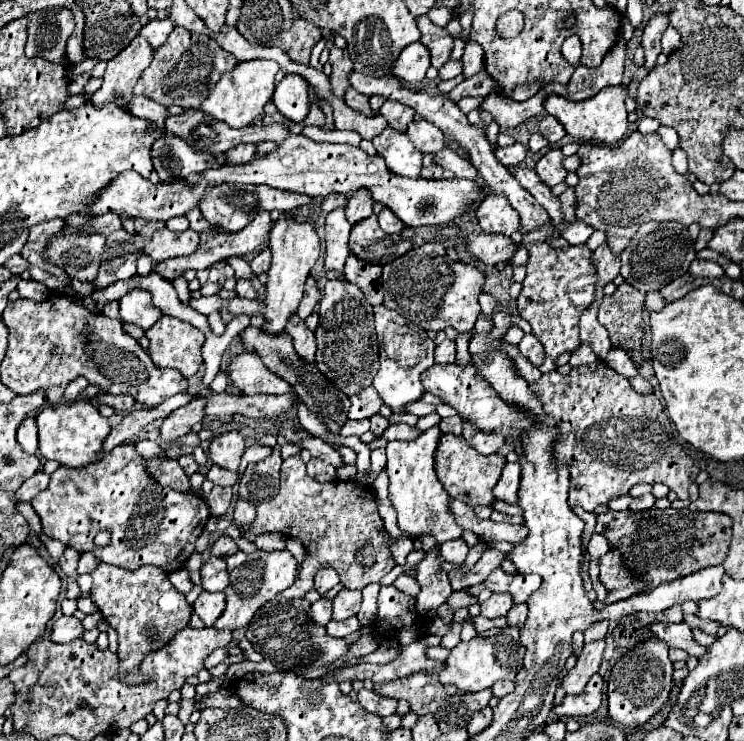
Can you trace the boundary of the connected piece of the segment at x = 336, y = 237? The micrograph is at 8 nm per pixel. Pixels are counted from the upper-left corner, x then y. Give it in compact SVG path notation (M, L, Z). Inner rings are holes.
M339 206L327 214L325 220L325 230L327 230L327 258L325 258L325 270L339 274L339 280L347 280L343 276L343 264L349 256L347 240L351 232L351 224L345 218L345 208Z

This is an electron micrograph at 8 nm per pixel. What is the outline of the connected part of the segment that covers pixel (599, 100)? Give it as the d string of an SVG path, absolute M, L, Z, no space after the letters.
M625 84L619 86L607 86L603 92L595 94L595 98L587 98L583 102L571 102L563 96L549 96L545 102L545 110L555 116L565 132L575 140L595 140L605 144L615 144L625 136L627 130L627 110L625 110L625 98L629 94L629 88Z

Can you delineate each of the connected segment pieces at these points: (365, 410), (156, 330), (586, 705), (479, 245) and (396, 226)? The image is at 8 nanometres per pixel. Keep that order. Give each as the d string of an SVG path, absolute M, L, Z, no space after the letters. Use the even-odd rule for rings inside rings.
M373 386L365 388L361 394L351 398L351 408L349 408L349 418L351 420L361 420L361 418L371 418L373 414L379 412L383 400L375 392Z
M163 316L145 336L151 340L149 354L159 368L177 368L185 378L191 378L199 370L203 362L201 344L205 338L195 326Z
M593 674L591 680L587 682L583 694L579 696L565 696L563 702L555 708L557 716L567 716L567 718L583 718L593 714L601 706L601 692L603 692L603 680L599 674Z
M473 232L467 238L467 250L477 260L497 266L499 262L507 262L517 252L517 244L509 236L503 234L485 234L485 232Z
M389 208L381 210L381 214L379 214L379 226L381 226L383 232L389 232L389 234L401 234L405 230L405 224Z

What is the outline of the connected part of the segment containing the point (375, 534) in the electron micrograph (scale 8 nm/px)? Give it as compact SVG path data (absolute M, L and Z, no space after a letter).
M299 454L283 460L280 470L280 489L269 502L257 506L255 522L245 536L253 538L261 532L281 532L303 542L307 558L301 566L299 578L289 588L289 598L303 598L313 588L313 576L323 566L333 566L341 576L341 584L349 590L363 590L367 584L379 582L393 570L395 560L389 554L387 542L379 534L383 520L377 512L377 502L371 490L355 482L315 482L305 472Z

